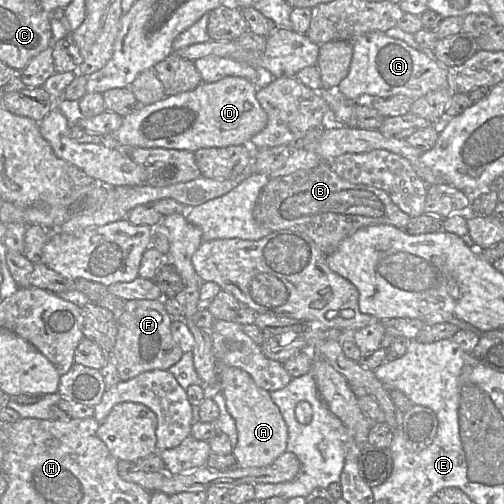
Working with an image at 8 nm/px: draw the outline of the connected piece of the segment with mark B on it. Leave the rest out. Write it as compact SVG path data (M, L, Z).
M327 162L311 169L270 179L257 197L253 218L259 226L269 228L273 232L291 230L307 235L326 255L332 254L344 239L359 229L382 224L404 229L411 219L393 203L386 192L372 186L348 182L338 176Z

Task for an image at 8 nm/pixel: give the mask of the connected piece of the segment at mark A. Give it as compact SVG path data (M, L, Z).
M218 364L218 389L223 393L227 411L236 424L238 438L232 455L238 467L265 467L287 452L287 425L270 392L257 386L246 371L223 364Z

